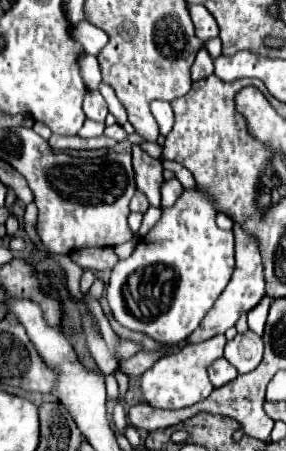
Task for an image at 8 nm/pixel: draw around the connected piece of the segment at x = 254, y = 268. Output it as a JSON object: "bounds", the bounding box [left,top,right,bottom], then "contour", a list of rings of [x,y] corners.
{"bounds":[185,234,267,344],"contour":[[[235,234],[235,260],[237,260],[237,266],[235,266],[231,282],[227,284],[227,288],[223,290],[223,294],[215,302],[215,308],[211,308],[211,312],[207,312],[207,316],[203,318],[203,324],[199,324],[199,328],[195,328],[195,332],[191,332],[191,338],[187,338],[185,342],[195,344],[195,342],[201,342],[201,340],[211,338],[215,334],[225,334],[227,328],[235,326],[241,312],[249,312],[253,306],[259,304],[259,300],[263,296],[267,296],[264,286],[263,262],[255,236]]]}

